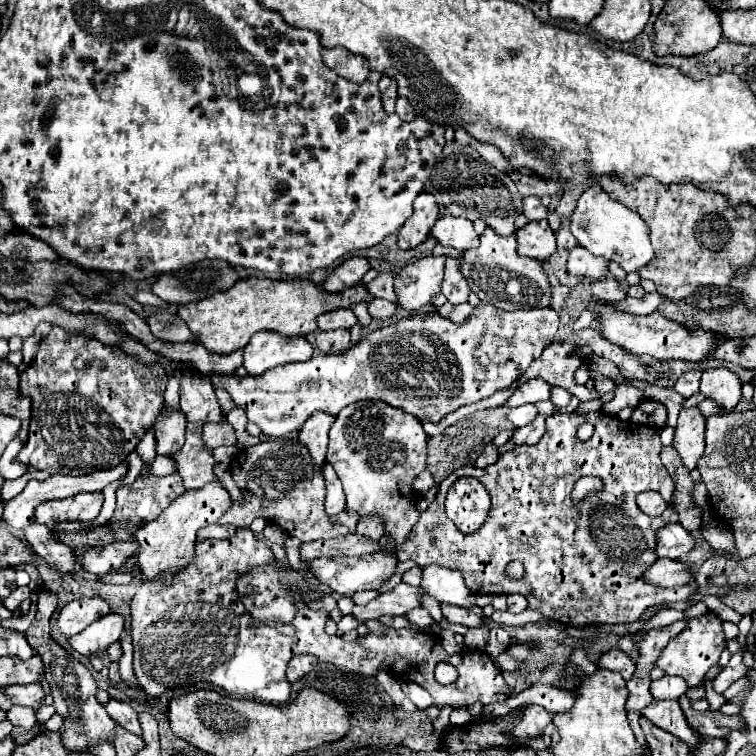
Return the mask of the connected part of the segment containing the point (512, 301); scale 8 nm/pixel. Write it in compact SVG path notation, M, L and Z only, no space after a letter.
M486 227L480 235L480 245L476 249L464 251L460 257L460 271L468 281L468 287L480 297L480 301L494 305L498 309L532 309L550 307L550 283L540 265L530 257L520 257L516 253L514 235L498 235L494 229Z

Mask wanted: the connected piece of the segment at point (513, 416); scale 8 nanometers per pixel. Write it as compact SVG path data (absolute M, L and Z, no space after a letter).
M528 403L528 405L522 405L522 407L512 409L512 411L508 413L508 421L510 421L510 423L514 423L514 427L524 427L524 425L532 423L536 415L538 415L536 405Z

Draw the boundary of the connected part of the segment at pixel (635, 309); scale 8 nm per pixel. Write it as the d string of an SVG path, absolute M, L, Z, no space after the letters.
M646 293L642 299L632 299L632 297L626 297L624 301L616 303L614 307L620 309L620 311L626 311L626 313L632 313L632 315L650 315L656 311L656 307L664 301L666 297L662 297L660 293Z

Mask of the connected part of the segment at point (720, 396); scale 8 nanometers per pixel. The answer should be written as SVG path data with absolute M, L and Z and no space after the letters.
M718 367L718 369L706 369L702 371L702 379L700 379L700 393L706 399L712 399L714 403L718 403L718 407L724 413L730 413L742 399L742 383L736 377L736 373L732 373L726 367Z

